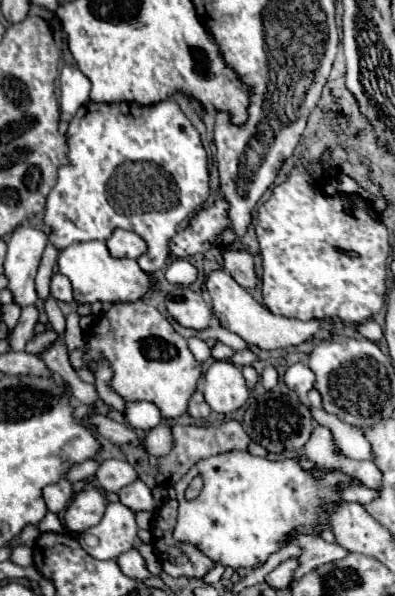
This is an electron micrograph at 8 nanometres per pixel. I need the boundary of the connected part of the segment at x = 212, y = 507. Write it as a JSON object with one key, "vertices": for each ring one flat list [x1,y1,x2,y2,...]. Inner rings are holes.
{"vertices":[[224,452,224,454,218,454,218,456,210,456,210,458,206,458,206,460,200,460,200,462,176,484,178,504,180,504,180,506,178,506,178,524,176,524,176,528,174,528,174,538,180,540,180,542,188,542,188,544,196,546,196,548,198,548,200,552,204,552,210,560,220,562,220,564,224,564,224,566,230,566,230,568,234,568,234,570,238,570,238,568,254,568,254,566,258,566,258,564,264,564,270,554,278,552,284,544,288,544,288,542,290,542,290,540,288,540,288,534,290,534,290,536,294,536,294,534,298,534,298,532,304,532,304,534,320,534,320,532,324,532,324,530,330,530,328,516,326,516,326,512,320,510,320,506,322,506,324,502,338,502,338,500,340,500,340,492,342,492,344,488,348,488,350,484,362,486,360,480,356,480,356,478,352,478,352,476,340,472,340,470,324,470,324,468,318,468,318,466,316,466,312,472,310,472,310,470,304,470,298,460,270,462,270,460,266,460,266,458,258,458,258,456,252,456,252,454,248,454,248,452],[198,474,200,474,202,480,204,480,204,488,202,488,202,492,200,492,200,496,198,496,196,500,190,500,190,502,188,502,188,500,184,498,184,490,186,490,186,486,190,484,190,480,192,480,194,476,198,476]]}

